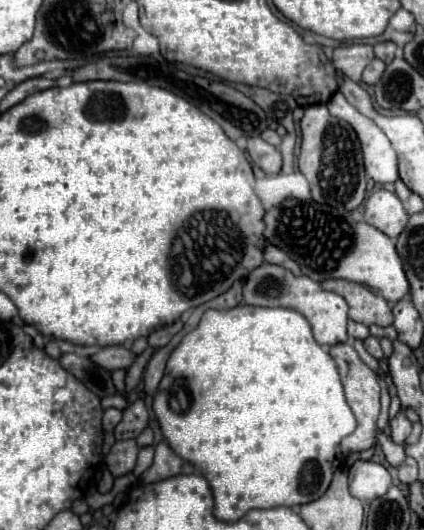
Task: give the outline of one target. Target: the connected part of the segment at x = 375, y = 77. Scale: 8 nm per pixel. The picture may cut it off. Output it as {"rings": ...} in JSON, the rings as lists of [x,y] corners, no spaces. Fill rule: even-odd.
{"rings":[[[374,58],[374,60],[372,60],[372,62],[370,62],[366,68],[364,68],[362,82],[364,82],[364,84],[376,84],[376,82],[382,78],[384,70],[386,70],[386,64],[384,64],[382,60]]]}

